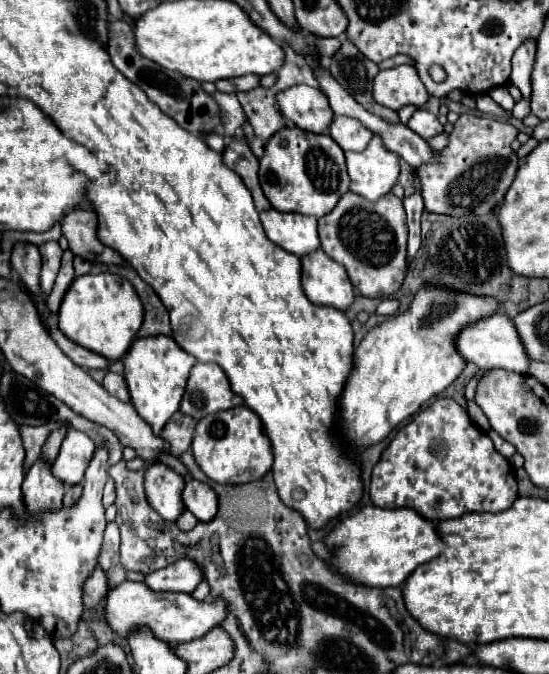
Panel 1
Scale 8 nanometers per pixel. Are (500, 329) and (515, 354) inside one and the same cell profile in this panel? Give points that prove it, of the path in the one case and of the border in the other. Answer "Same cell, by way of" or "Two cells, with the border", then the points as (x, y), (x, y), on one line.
Same cell, by way of (513, 341)

